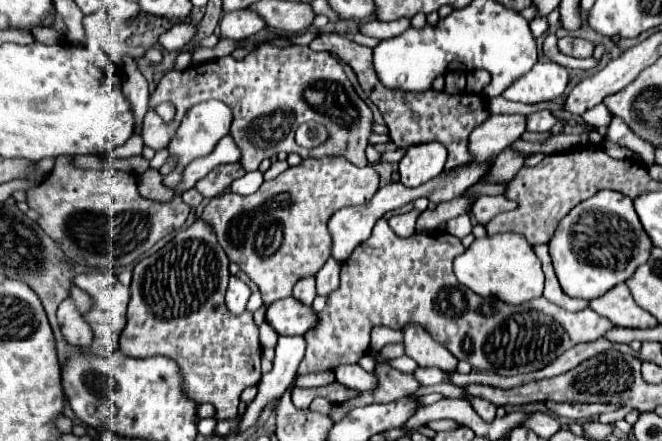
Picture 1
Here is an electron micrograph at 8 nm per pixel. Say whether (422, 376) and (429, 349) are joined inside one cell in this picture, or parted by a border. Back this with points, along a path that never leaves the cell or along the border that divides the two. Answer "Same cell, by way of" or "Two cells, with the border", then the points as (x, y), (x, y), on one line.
Two cells, with the border (418, 367), (437, 367), (441, 370), (446, 370), (450, 373)

